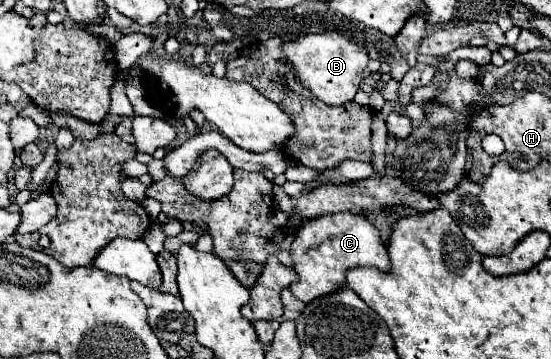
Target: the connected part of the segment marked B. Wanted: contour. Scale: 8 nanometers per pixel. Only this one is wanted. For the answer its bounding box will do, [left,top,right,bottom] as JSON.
[283,32,369,106]

